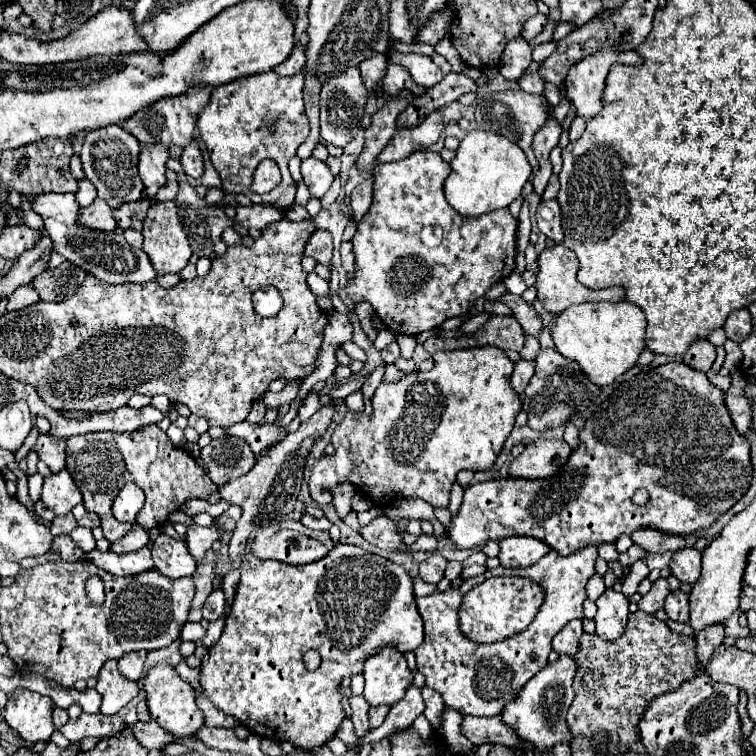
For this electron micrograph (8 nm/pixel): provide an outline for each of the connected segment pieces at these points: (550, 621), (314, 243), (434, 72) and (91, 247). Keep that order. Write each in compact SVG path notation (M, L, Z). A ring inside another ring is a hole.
M596 546L580 550L570 558L562 558L554 550L540 558L528 568L504 568L486 570L484 574L462 582L460 588L450 588L446 592L434 592L430 596L416 598L418 612L424 620L424 642L414 650L416 668L424 674L426 686L436 690L448 708L460 710L466 716L496 716L508 700L512 700L518 690L548 664L548 654L552 650L552 636L558 634L566 622L574 618L584 618L582 602L586 600L586 582L596 574L594 562L598 558ZM488 576L526 576L544 586L546 606L540 608L534 622L520 632L516 638L506 638L504 642L494 642L490 646L476 646L460 634L458 628L458 606L462 596L486 580Z
M316 230L306 246L306 256L316 258L320 264L330 264L332 260L332 234L328 230Z
M392 52L392 54L388 54L388 62L404 66L412 74L414 82L424 88L432 88L434 84L438 84L444 78L442 70L432 62L432 58L422 56L422 54Z
M40 194L28 198L30 210L42 216L48 236L52 238L56 252L62 254L68 262L84 268L90 274L96 274L96 278L104 278L112 284L124 284L124 282L150 282L156 278L156 272L150 264L150 258L144 250L138 250L126 242L122 234L96 234L96 230L80 230L76 228L76 214L78 214L78 202L74 194Z

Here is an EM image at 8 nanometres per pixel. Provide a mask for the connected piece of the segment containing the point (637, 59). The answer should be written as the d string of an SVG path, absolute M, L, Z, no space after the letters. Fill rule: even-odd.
M602 50L600 54L590 54L588 58L580 60L566 78L566 90L576 106L578 116L584 120L592 118L600 110L600 94L604 92L604 82L608 76L610 66L624 64L624 66L640 66L642 56L636 52L616 52L616 50Z

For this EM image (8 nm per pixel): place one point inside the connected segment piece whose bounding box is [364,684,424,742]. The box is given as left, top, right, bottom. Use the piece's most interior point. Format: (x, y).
(403, 713)

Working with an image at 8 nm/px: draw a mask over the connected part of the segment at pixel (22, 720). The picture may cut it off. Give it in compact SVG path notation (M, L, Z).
M16 688L8 694L4 706L6 724L26 742L50 742L54 732L52 700L28 688Z

